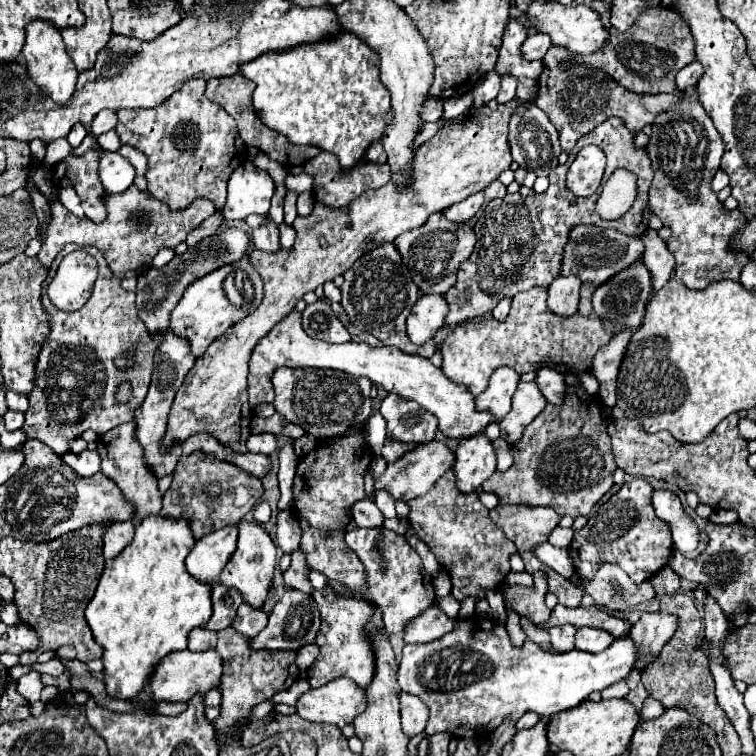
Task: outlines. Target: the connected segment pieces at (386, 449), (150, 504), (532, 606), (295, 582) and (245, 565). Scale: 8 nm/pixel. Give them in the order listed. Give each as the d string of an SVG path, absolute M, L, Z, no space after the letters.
M389 437L385 439L385 445L381 449L381 455L385 457L387 463L395 463L399 457L403 457L407 451L415 449L417 445L405 445L403 441L389 441Z
M133 421L119 425L117 429L111 429L109 433L99 437L99 445L105 447L105 451L99 451L103 463L101 463L101 471L111 477L123 491L123 495L133 503L135 507L135 523L141 521L143 517L151 515L151 513L159 513L161 511L161 493L157 487L157 477L153 477L153 473L149 473L149 465L145 465L145 453L141 449L141 445L137 445L135 439L135 425Z
M535 571L533 587L511 585L503 589L505 609L511 609L511 611L519 613L521 617L527 617L535 625L545 623L551 615L551 611L545 605L545 593L549 593L547 577L543 571Z
M297 549L293 553L293 561L291 561L291 567L283 573L285 577L285 583L293 589L299 589L303 593L311 593L313 591L313 585L309 581L309 565L305 565L305 553L301 553L301 549Z
M241 521L237 551L233 553L233 557L229 559L229 563L225 565L225 569L219 575L221 585L237 589L243 597L243 603L251 605L253 609L263 609L265 601L267 601L269 583L273 579L273 571L275 571L275 543L271 541L269 533L259 523Z

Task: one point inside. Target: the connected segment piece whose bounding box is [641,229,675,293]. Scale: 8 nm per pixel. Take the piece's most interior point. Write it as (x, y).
(657, 259)

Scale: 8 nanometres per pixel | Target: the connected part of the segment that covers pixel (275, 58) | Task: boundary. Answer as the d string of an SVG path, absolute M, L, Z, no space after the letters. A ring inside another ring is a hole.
M339 33L329 41L319 41L313 45L299 45L283 53L265 53L255 61L243 63L239 67L241 75L255 83L253 107L259 119L285 135L291 143L315 145L323 151L329 151L337 157L343 169L355 167L365 155L367 147L373 141L383 137L385 127L391 123L391 95L387 87L379 81L379 57L351 33Z

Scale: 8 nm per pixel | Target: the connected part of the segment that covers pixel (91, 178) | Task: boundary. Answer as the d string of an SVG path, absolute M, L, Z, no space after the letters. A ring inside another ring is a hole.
M87 151L81 157L69 155L65 161L55 165L55 185L71 185L81 199L85 215L91 221L101 223L107 211L103 205L105 189L97 173L97 159L95 151Z

